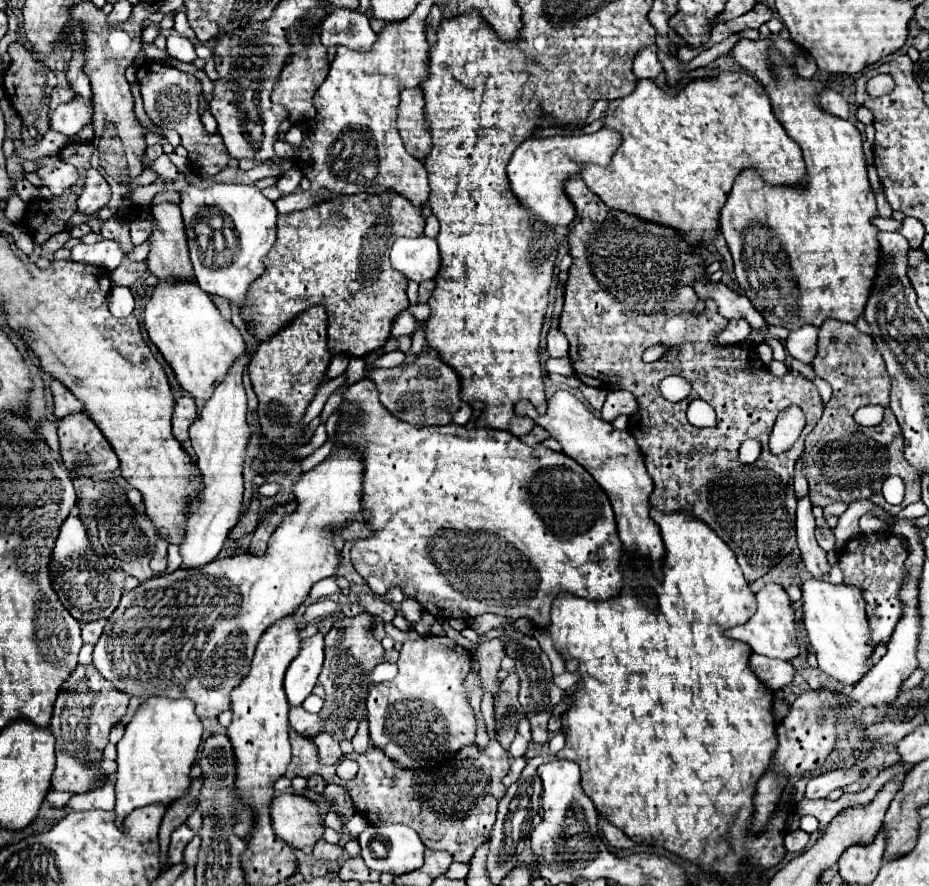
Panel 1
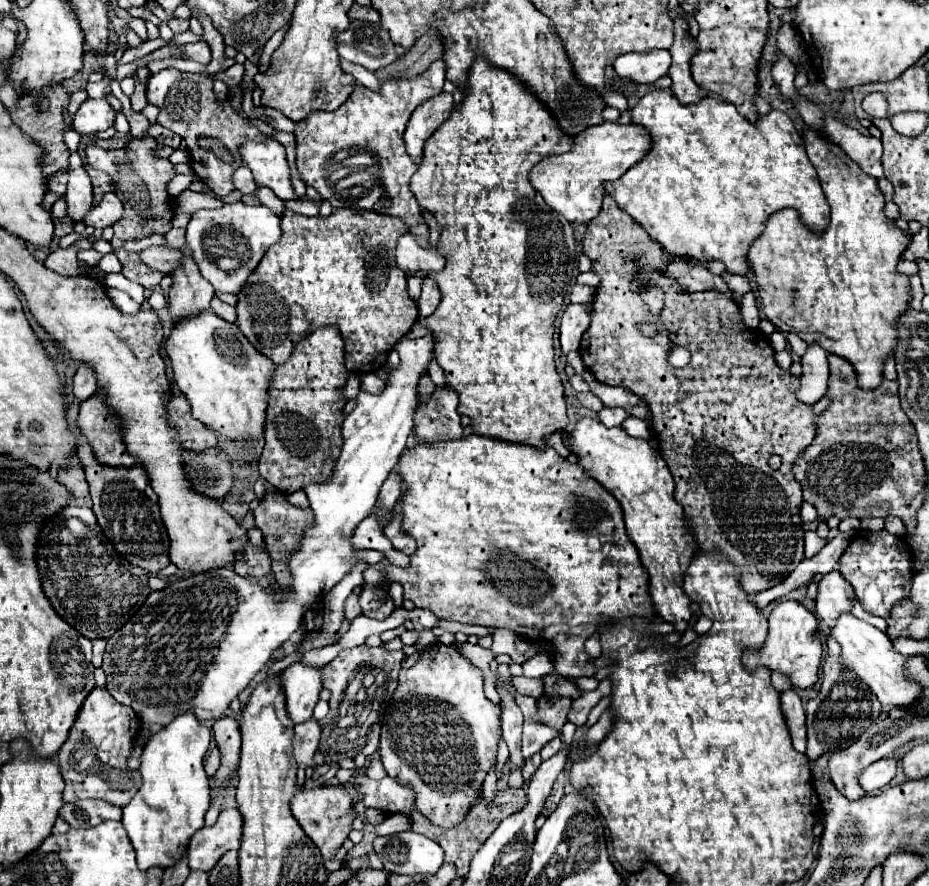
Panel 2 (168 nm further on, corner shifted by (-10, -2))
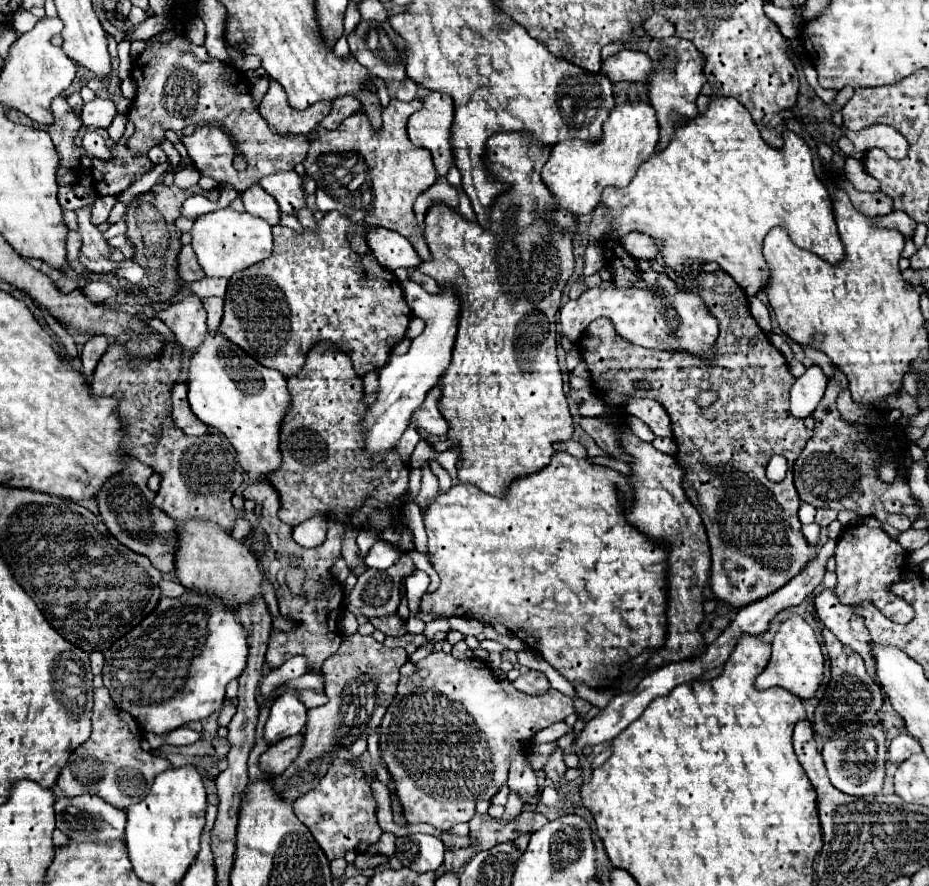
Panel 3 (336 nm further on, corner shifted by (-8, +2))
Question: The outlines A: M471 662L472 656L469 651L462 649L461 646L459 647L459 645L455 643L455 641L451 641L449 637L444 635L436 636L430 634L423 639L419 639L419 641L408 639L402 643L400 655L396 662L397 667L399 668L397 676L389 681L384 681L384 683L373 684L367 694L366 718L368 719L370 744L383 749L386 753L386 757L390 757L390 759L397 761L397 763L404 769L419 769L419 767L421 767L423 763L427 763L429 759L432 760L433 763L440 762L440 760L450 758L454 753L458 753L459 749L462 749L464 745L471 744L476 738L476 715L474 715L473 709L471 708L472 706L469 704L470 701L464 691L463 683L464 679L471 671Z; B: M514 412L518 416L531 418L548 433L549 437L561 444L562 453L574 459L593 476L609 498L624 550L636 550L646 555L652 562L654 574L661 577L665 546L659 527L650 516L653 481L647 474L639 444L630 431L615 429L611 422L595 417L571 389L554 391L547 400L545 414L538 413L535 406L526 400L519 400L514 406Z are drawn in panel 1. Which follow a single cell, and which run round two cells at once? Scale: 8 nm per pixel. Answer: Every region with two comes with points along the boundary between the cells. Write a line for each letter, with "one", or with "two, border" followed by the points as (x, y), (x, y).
A: one
B: one

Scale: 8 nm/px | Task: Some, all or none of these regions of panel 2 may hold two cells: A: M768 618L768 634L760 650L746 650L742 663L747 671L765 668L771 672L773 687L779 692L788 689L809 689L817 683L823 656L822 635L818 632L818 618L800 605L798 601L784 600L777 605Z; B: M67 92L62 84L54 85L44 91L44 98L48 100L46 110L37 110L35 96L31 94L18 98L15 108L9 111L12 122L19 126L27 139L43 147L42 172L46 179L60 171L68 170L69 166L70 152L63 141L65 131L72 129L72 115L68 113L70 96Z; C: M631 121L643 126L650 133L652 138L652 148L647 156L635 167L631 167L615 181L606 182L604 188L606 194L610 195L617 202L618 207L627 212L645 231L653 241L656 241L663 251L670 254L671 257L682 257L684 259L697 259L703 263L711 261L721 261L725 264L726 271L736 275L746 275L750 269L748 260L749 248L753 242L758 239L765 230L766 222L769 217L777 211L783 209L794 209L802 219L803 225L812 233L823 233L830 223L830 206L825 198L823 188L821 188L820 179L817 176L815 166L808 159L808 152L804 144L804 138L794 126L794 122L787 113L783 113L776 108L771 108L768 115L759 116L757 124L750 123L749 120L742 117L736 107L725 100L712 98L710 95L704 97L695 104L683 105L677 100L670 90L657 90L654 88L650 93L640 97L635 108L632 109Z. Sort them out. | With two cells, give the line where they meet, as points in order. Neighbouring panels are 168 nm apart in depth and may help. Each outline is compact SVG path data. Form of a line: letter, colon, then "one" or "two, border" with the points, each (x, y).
A: two, border (771, 672), (773, 670), (780, 671), (787, 677), (792, 687)
B: one
C: one

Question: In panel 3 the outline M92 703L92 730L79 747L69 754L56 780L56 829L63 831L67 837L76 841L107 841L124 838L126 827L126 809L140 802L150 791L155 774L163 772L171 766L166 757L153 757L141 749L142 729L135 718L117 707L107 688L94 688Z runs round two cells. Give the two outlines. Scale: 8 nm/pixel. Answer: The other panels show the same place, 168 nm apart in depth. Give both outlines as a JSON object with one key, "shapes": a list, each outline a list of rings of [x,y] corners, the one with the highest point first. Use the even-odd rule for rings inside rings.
{"shapes":[[[[94,688],[93,701],[91,733],[69,754],[55,789],[67,797],[93,794],[118,809],[126,810],[147,796],[155,774],[165,771],[171,763],[166,757],[153,757],[141,749],[142,729],[130,713],[117,707],[107,688]]],[[[56,789],[56,829],[63,831],[67,837],[76,841],[107,841],[124,838],[126,827],[126,810],[118,809],[93,794],[67,797]]]]}

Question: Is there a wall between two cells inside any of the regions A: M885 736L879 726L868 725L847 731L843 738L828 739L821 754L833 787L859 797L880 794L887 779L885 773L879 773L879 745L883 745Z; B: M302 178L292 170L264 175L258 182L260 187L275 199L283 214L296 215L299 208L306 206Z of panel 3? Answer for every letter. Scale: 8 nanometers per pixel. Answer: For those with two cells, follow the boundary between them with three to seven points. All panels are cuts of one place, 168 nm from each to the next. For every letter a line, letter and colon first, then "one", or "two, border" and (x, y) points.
A: one
B: one

